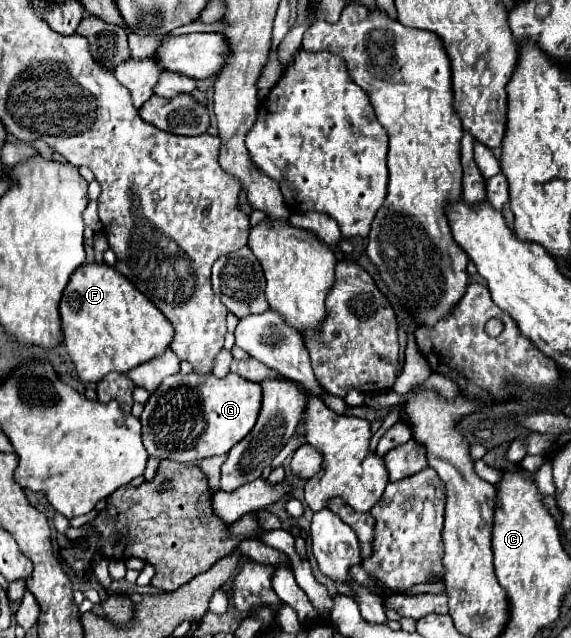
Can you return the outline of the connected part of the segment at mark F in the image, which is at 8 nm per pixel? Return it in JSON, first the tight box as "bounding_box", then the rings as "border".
{"bounding_box":[58,262,172,382],"border":[[[104,262],[82,264],[64,288],[58,308],[66,350],[84,382],[100,382],[108,372],[126,374],[164,354],[172,342],[172,322],[128,278]]]}

